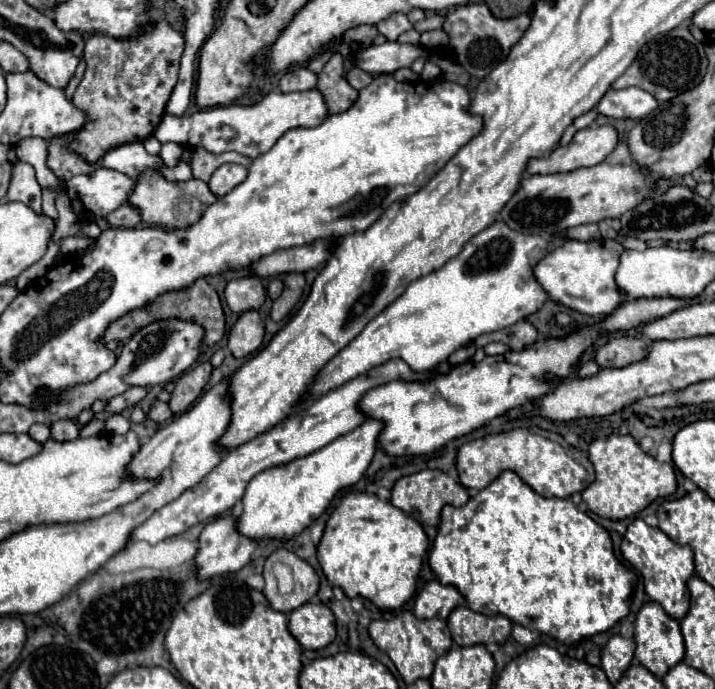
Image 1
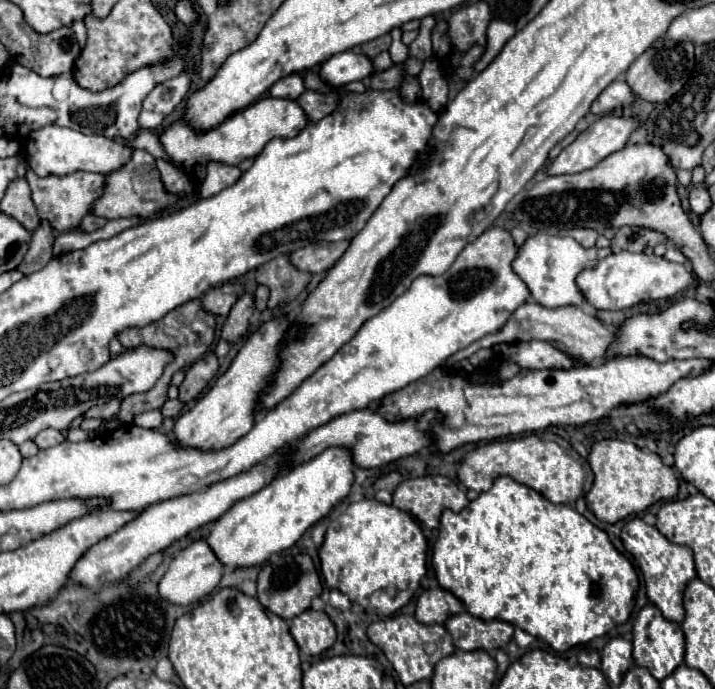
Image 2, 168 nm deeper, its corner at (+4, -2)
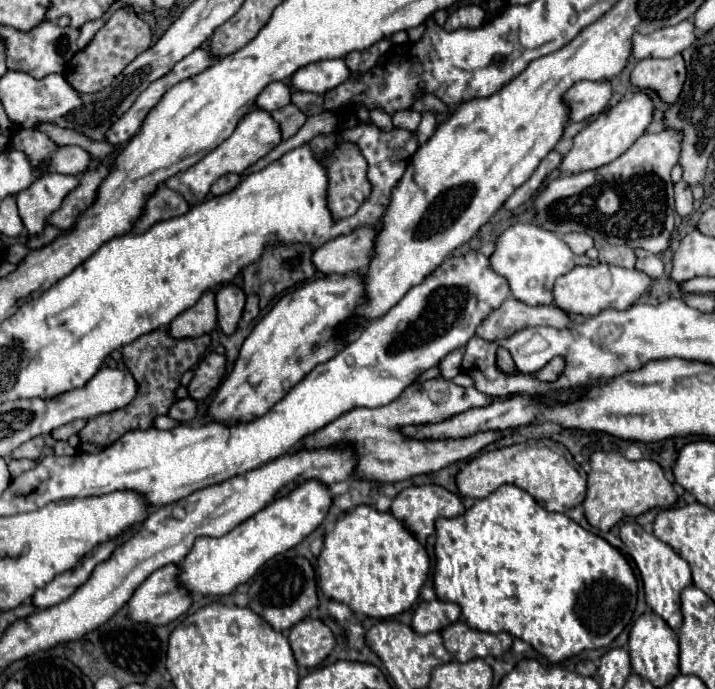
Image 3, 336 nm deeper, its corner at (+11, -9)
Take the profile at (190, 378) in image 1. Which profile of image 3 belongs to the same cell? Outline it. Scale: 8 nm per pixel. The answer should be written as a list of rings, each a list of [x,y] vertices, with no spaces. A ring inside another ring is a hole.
[[[216,352],[206,354],[200,360],[198,368],[194,370],[194,378],[188,384],[188,396],[194,400],[204,400],[220,384],[224,372],[226,372],[226,356]]]

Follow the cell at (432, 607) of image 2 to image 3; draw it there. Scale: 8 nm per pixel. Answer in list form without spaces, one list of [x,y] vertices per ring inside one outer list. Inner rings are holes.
[[[422,600],[414,610],[412,628],[420,634],[440,632],[442,628],[456,622],[458,618],[460,618],[460,608],[456,604],[442,600],[432,600],[432,602]]]

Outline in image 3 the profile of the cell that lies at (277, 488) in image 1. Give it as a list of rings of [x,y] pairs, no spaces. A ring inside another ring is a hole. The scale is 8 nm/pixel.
[[[304,480],[286,496],[276,498],[266,508],[240,522],[234,530],[224,534],[222,538],[200,538],[196,540],[192,552],[180,564],[180,582],[188,588],[188,592],[202,594],[230,594],[238,584],[248,582],[260,566],[264,566],[270,558],[292,550],[300,544],[310,532],[314,532],[322,520],[326,518],[332,506],[332,494],[326,484],[320,480]]]

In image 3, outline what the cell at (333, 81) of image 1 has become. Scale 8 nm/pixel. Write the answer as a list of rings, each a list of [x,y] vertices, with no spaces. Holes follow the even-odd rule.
[[[288,104],[288,106],[272,112],[272,116],[280,124],[284,140],[294,136],[304,126],[304,122],[306,122],[306,114],[298,106],[294,106],[294,104]]]

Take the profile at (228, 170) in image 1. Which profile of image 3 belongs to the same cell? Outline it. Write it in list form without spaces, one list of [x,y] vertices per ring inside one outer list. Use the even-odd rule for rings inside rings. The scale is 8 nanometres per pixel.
[[[226,174],[226,176],[220,176],[220,178],[212,184],[210,194],[212,194],[212,196],[226,194],[226,192],[234,190],[234,188],[238,186],[238,182],[240,182],[240,176],[238,176],[238,174]]]

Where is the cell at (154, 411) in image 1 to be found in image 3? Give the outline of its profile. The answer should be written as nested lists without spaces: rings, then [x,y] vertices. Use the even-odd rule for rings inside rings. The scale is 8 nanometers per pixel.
[[[184,398],[184,400],[178,400],[170,406],[168,410],[168,416],[176,422],[186,422],[186,420],[192,420],[196,416],[196,402],[192,398]]]

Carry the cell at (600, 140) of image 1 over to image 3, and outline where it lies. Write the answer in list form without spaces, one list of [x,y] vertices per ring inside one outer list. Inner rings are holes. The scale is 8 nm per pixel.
[[[636,92],[632,96],[626,96],[620,104],[614,108],[604,110],[596,120],[592,120],[578,136],[574,138],[574,146],[564,156],[560,164],[562,174],[578,174],[586,170],[596,170],[604,164],[610,164],[616,160],[622,152],[626,152],[646,130],[646,126],[652,120],[652,100],[644,92]]]

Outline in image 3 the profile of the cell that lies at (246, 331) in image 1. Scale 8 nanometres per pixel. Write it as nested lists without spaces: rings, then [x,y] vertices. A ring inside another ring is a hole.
[[[224,286],[216,292],[216,306],[218,306],[218,324],[226,336],[234,334],[238,322],[242,318],[246,294],[238,286]]]

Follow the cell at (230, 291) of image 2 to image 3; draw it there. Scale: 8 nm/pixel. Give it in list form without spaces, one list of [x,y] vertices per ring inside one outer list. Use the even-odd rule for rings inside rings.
[[[204,292],[204,296],[186,312],[176,316],[170,324],[170,332],[176,338],[202,336],[212,332],[216,326],[216,300],[214,292]]]

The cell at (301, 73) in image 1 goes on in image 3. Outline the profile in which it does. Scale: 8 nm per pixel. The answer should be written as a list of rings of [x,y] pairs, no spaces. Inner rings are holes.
[[[272,82],[272,84],[268,84],[262,90],[262,94],[256,100],[256,106],[262,108],[262,110],[274,112],[276,108],[282,108],[282,106],[290,104],[290,98],[292,98],[292,92],[290,92],[288,84],[284,84],[284,82]]]

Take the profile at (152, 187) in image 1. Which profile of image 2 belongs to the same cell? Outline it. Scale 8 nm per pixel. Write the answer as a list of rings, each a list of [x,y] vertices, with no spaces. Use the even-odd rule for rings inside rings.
[[[135,149],[127,165],[123,165],[115,173],[105,175],[103,195],[93,203],[91,213],[99,215],[99,217],[105,217],[105,219],[131,217],[131,215],[139,215],[139,217],[147,219],[147,217],[153,217],[155,213],[167,209],[167,207],[175,205],[177,201],[179,201],[177,195],[171,195],[171,193],[165,191],[165,187],[159,179],[159,171],[155,167],[153,155],[149,155],[147,151]]]

